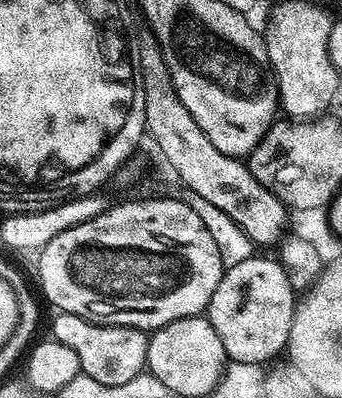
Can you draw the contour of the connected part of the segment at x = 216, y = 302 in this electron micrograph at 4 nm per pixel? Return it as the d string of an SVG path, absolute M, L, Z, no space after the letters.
M260 254L222 271L219 286L211 294L207 315L230 361L264 365L276 352L286 349L295 311L293 284L289 279L290 273L280 259L268 260Z

